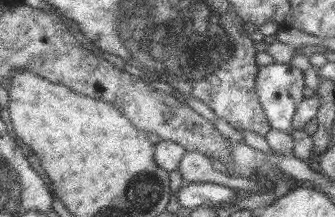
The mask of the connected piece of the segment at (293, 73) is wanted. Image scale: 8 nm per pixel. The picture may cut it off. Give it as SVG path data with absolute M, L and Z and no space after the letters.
M272 63L258 66L258 73L255 79L255 91L258 101L264 110L268 125L271 129L291 133L291 119L297 105L303 100L302 88L304 85L304 75L299 68L291 64Z

